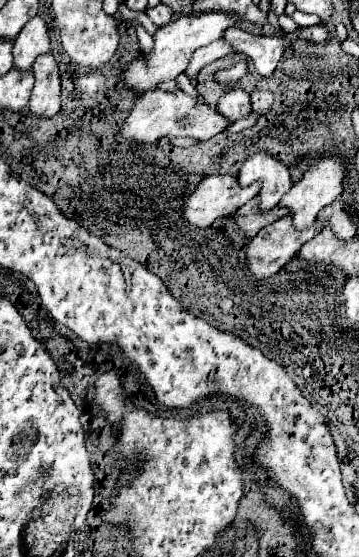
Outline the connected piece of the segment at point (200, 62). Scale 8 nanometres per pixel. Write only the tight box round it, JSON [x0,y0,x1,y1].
[184,41,234,81]

